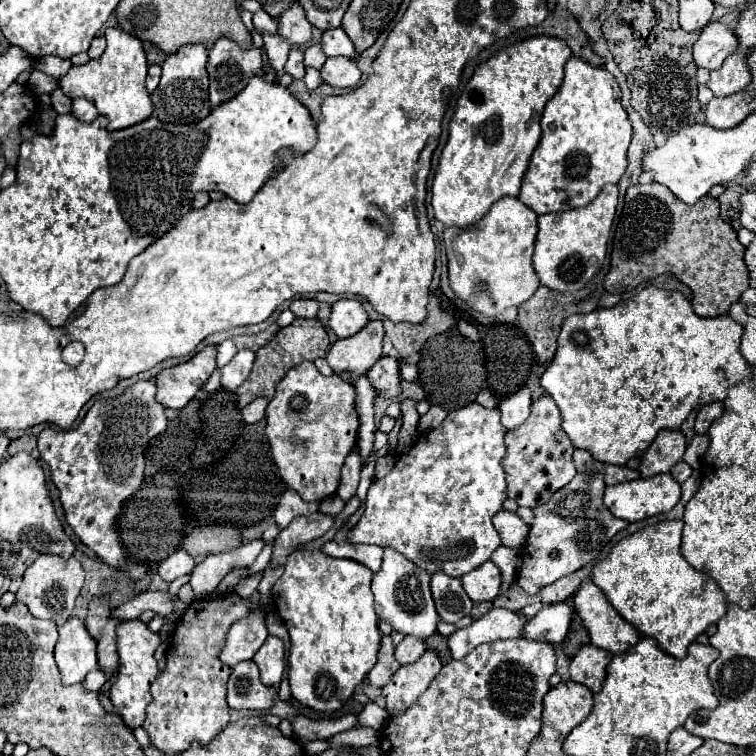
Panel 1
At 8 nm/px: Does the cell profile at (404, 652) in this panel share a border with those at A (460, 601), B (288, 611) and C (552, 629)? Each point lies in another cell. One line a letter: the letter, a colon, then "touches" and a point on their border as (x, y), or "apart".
A: apart
B: apart
C: apart

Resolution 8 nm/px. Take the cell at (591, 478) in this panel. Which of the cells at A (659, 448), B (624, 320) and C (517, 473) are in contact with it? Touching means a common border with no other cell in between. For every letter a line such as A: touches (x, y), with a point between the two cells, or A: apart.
A: apart
B: touches (590, 454)
C: touches (563, 485)

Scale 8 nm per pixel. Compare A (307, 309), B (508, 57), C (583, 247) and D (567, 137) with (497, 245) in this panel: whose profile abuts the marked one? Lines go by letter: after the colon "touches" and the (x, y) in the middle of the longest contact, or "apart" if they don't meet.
A: apart
B: touches (483, 215)
C: touches (533, 252)
D: touches (528, 206)

